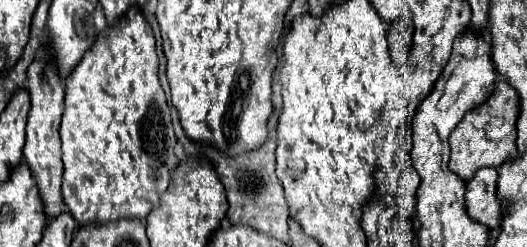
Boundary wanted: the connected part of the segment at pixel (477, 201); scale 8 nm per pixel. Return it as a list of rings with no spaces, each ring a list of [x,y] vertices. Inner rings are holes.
[[[481,168],[473,180],[467,182],[467,212],[475,216],[481,224],[495,230],[501,226],[503,212],[497,200],[497,170],[495,168]]]

